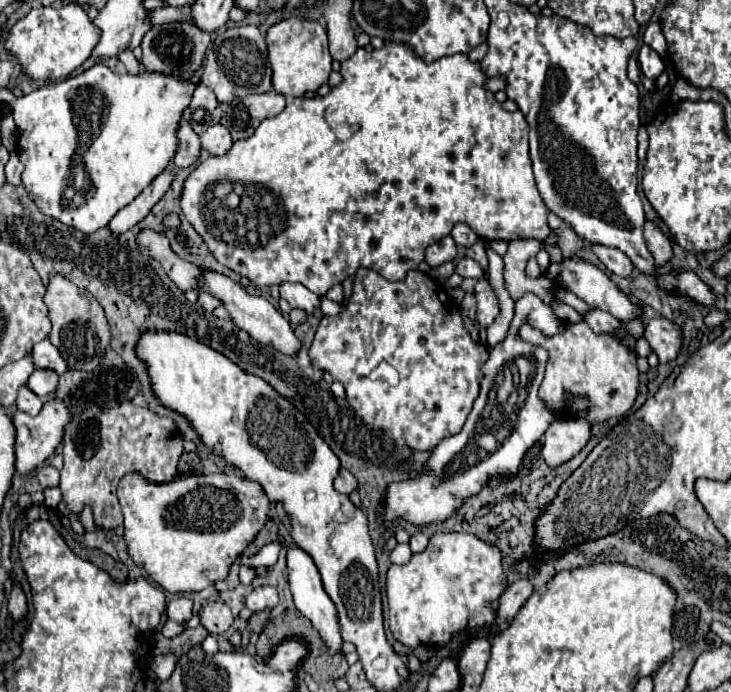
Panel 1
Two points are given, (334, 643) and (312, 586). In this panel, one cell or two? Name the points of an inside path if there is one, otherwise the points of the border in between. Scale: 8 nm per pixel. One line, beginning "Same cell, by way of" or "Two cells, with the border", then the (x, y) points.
Same cell, by way of (318, 615)

